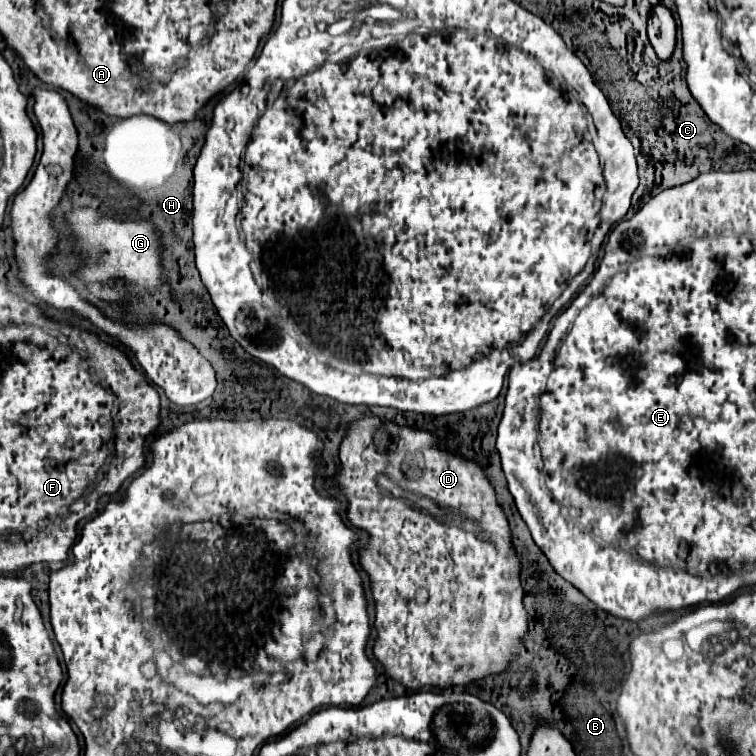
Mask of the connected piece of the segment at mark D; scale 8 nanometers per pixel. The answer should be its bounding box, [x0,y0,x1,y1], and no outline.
[338,417,528,689]

